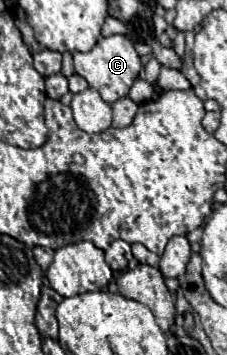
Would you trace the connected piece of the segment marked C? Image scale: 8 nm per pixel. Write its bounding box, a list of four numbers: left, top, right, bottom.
[73,35,141,103]

